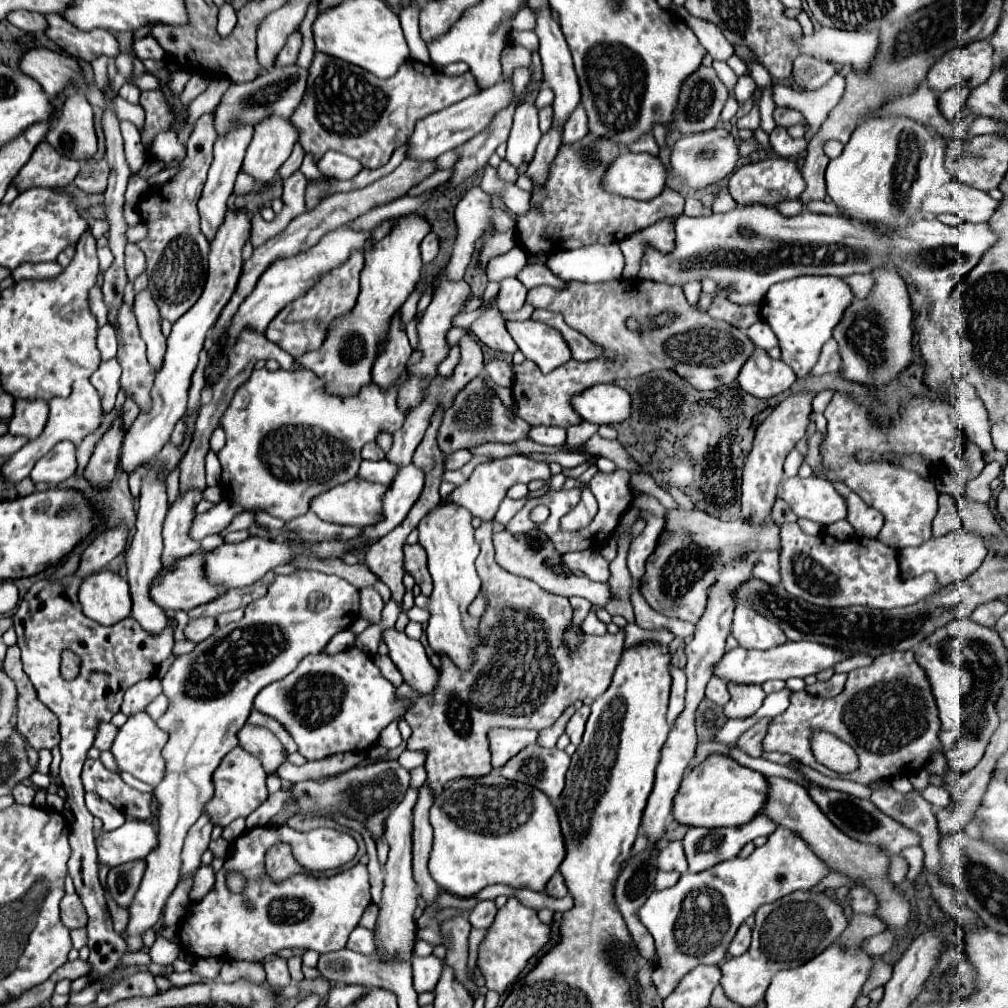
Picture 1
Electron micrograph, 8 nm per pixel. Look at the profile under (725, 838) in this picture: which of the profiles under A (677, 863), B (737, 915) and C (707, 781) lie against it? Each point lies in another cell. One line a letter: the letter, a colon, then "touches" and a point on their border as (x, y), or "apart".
A: touches (685, 855)
B: touches (712, 866)
C: touches (725, 826)

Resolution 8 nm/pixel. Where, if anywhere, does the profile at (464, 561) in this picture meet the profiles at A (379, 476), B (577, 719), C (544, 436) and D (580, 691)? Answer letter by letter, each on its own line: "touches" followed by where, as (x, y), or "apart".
A: apart
B: apart
C: apart
D: touches (475, 653)

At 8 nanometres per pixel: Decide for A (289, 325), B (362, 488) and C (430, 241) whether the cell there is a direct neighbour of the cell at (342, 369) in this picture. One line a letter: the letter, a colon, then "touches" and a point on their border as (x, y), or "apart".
A: touches (340, 316)
B: apart
C: touches (419, 247)

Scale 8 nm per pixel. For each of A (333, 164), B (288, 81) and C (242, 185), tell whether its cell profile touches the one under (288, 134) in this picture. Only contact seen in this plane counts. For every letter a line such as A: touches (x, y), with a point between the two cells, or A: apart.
A: apart
B: touches (269, 116)
C: touches (250, 176)

